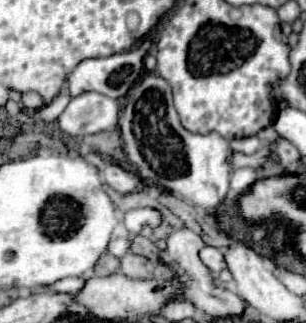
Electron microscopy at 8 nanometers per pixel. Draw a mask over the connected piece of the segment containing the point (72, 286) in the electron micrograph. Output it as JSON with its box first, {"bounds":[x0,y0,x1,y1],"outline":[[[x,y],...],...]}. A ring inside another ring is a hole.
{"bounds":[41,278,85,292],"outline":[[[63,278],[55,284],[47,284],[47,286],[41,286],[41,290],[51,290],[51,292],[79,292],[85,284],[85,278]]]}

